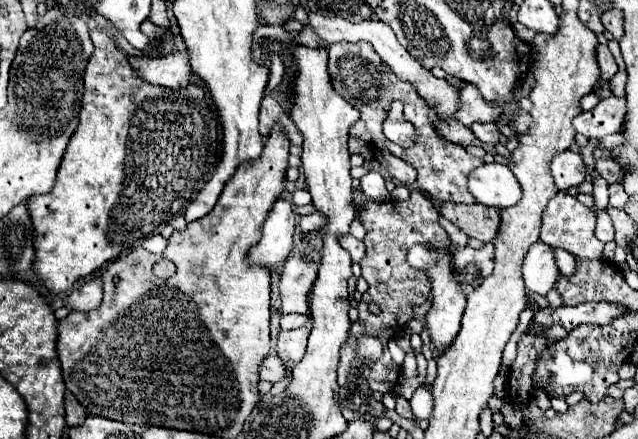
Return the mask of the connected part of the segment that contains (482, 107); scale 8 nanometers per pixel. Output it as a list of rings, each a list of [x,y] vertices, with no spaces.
[[[468,83],[462,89],[462,109],[460,109],[460,113],[456,113],[456,117],[462,125],[470,127],[472,123],[492,123],[492,121],[496,121],[498,113],[500,113],[500,105],[486,103],[486,99],[476,89],[476,85]]]

